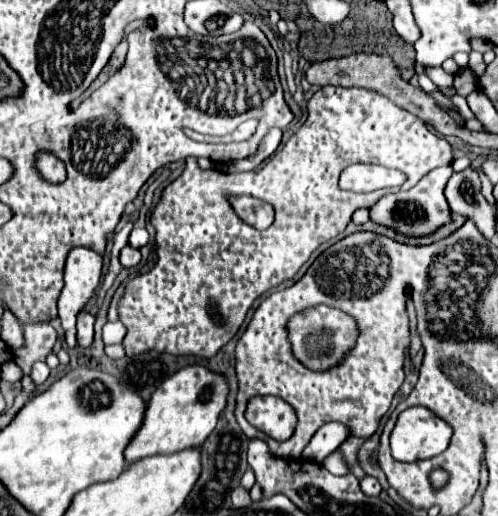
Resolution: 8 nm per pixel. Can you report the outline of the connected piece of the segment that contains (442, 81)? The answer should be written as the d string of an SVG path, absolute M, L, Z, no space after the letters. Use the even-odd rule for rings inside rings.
M432 67L432 69L426 69L426 71L428 71L428 77L430 77L438 87L446 87L446 89L452 87L452 75L448 75L442 67Z

